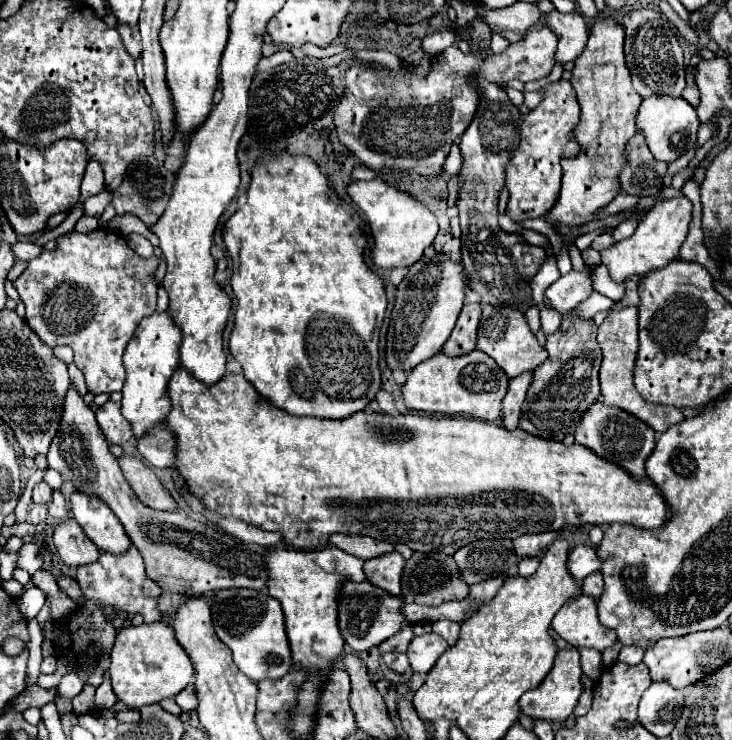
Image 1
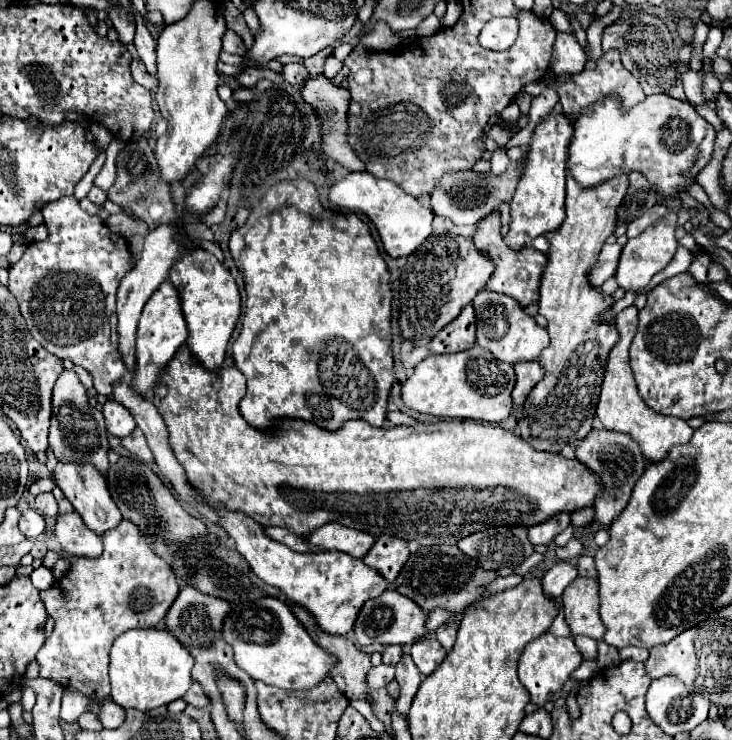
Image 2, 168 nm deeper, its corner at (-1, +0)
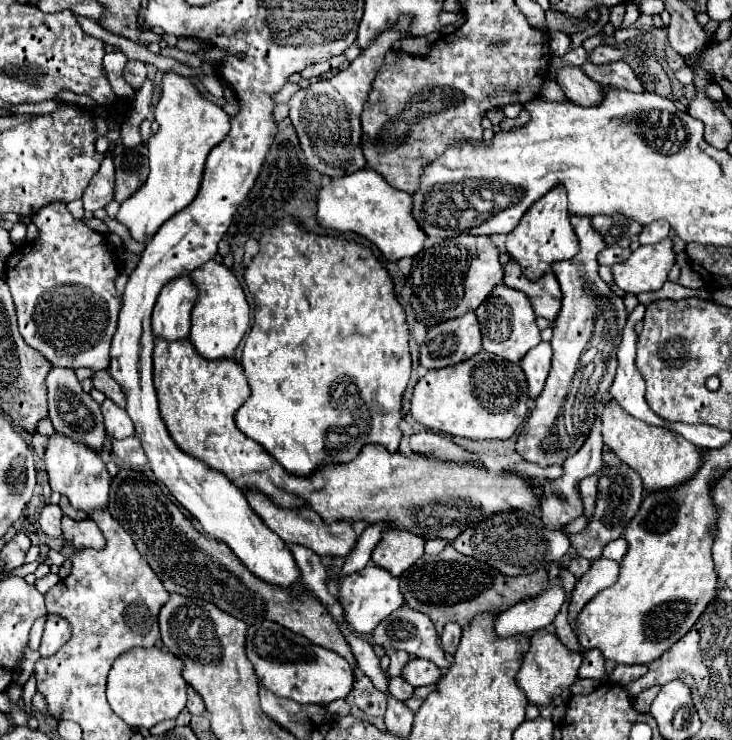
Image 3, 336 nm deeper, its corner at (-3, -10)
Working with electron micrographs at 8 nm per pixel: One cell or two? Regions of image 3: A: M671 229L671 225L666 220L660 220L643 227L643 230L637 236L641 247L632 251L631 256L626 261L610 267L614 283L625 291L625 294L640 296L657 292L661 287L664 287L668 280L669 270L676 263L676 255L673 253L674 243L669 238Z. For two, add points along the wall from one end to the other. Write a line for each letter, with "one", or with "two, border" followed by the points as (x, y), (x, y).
A: two, border (668, 238), (654, 243), (641, 245)

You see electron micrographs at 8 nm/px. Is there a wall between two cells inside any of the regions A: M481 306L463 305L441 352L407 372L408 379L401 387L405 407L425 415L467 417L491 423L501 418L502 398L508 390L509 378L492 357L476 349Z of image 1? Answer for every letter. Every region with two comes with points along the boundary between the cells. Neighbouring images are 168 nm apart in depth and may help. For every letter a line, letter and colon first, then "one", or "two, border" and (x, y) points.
A: two, border (475, 348), (466, 354), (458, 356), (447, 356), (440, 352)

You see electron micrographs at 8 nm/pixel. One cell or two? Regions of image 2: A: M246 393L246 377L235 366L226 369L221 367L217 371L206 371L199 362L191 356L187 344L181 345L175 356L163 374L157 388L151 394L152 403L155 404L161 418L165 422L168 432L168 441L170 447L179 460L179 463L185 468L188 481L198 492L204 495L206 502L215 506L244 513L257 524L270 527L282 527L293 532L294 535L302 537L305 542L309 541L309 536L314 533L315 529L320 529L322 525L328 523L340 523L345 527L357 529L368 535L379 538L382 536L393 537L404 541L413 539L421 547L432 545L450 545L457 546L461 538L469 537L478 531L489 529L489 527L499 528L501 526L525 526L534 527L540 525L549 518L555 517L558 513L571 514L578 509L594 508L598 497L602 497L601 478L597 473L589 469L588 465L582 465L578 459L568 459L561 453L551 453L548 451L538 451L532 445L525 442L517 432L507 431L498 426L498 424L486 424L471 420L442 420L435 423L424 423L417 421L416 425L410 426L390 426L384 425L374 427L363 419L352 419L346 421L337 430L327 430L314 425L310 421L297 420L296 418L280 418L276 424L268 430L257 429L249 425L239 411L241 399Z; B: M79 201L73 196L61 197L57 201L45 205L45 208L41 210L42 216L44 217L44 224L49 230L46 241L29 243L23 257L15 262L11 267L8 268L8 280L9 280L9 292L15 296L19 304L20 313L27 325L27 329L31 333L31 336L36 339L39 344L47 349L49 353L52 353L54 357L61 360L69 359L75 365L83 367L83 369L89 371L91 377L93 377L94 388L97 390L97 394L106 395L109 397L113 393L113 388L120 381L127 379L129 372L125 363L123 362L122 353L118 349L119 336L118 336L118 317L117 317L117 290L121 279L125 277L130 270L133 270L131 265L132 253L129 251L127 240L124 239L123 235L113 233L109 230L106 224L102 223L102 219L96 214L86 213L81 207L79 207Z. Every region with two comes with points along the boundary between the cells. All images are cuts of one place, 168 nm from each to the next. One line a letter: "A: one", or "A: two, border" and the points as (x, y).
A: one
B: one

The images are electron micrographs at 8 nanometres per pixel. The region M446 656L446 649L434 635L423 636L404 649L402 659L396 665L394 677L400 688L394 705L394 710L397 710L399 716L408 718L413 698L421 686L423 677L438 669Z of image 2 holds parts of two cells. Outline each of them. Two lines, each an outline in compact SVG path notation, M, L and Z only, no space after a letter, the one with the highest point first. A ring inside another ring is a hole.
M423 636L409 646L413 662L422 676L431 675L447 656L447 651L436 636Z
M409 647L404 649L402 659L396 665L394 680L396 680L400 688L394 710L397 710L399 716L407 719L413 698L415 698L423 680L422 673L419 672L411 658Z

